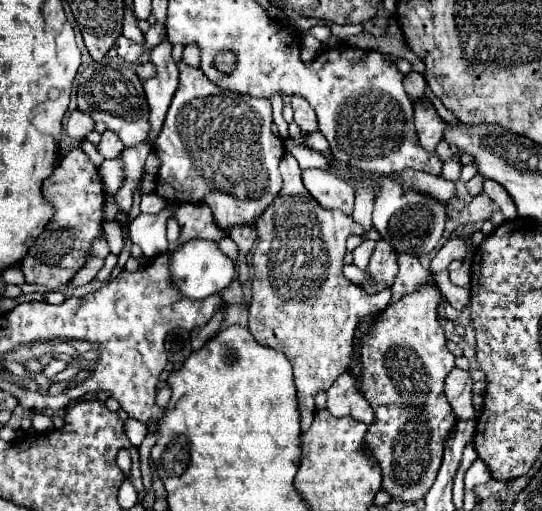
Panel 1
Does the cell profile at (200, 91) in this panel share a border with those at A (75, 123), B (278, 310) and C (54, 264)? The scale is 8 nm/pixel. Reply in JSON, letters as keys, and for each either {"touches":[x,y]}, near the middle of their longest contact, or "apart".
{"A":"apart","B":{"touches":[278,191]},"C":"apart"}

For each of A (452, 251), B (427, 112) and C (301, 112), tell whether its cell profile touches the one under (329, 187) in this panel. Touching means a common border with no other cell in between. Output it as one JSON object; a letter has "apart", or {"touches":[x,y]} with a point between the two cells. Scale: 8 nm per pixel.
{"A":"apart","B":"apart","C":"apart"}

